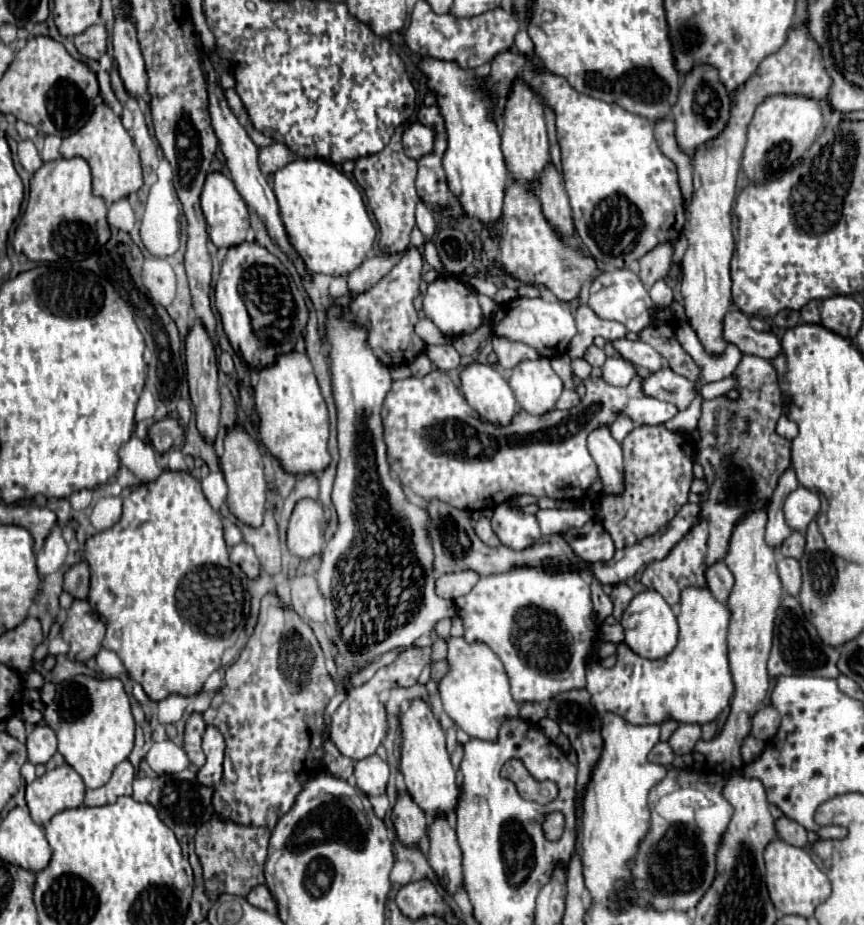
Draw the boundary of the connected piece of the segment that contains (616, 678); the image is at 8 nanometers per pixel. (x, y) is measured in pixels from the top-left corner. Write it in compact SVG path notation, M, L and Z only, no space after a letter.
M687 587L681 593L679 601L679 643L677 647L663 659L651 661L635 655L625 643L617 647L617 663L613 669L605 669L598 662L587 666L587 691L591 693L591 703L599 715L613 711L627 719L633 725L661 725L667 719L675 719L679 723L697 723L703 725L713 721L727 705L733 693L733 679L729 671L727 659L727 627L731 621L731 609L717 601L707 587Z

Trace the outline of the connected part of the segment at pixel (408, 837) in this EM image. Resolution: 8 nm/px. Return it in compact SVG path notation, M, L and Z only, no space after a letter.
M399 795L393 807L393 823L401 845L419 845L427 837L427 817L409 795Z

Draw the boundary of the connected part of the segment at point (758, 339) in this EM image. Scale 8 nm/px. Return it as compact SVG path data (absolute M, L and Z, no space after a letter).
M729 311L727 313L723 335L725 335L727 343L737 345L747 355L773 359L781 351L779 339L769 331L755 331L749 325L749 317L741 311Z

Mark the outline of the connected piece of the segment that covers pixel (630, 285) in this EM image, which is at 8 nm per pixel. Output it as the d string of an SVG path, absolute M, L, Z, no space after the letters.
M615 269L615 271L603 271L595 277L591 283L591 293L589 293L589 307L601 317L601 319L611 319L623 323L629 331L643 331L651 321L653 321L653 311L655 305L649 297L647 287L641 283L639 275L633 273L631 269Z

